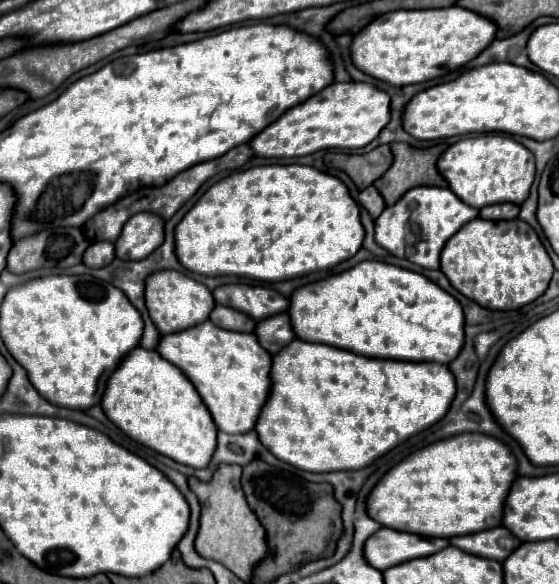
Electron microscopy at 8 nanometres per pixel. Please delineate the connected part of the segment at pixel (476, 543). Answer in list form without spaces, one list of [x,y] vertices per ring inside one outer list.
[[[501,526],[501,528],[491,528],[491,530],[467,534],[467,536],[455,536],[455,538],[451,538],[451,544],[469,552],[469,554],[503,562],[511,554],[511,550],[503,550],[499,546],[501,536],[513,536],[513,534]]]

